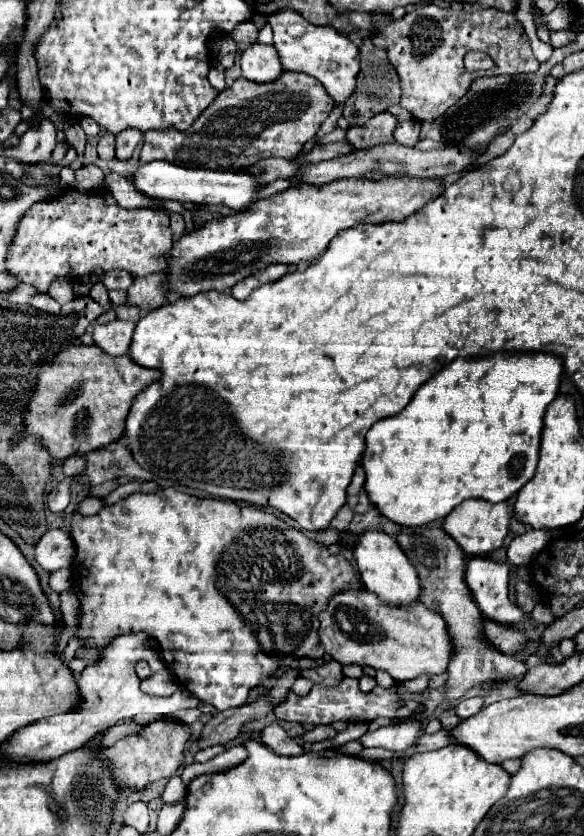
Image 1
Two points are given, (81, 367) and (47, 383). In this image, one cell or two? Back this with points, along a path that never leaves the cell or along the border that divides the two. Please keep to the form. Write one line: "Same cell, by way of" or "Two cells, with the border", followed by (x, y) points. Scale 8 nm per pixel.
Same cell, by way of (64, 380)

